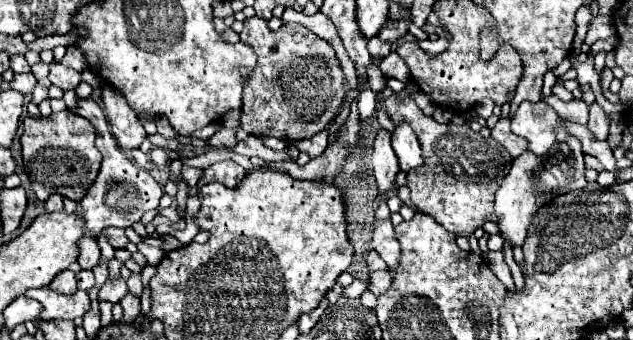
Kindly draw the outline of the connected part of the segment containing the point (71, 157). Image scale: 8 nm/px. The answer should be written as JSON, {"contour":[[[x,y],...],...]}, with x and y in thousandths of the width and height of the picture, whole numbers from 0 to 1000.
{"contour":[[[103,321],[77,344],[39,344],[36,379],[36,474],[55,574],[71,591],[77,574],[96,568],[115,591],[128,591],[160,485],[160,450],[150,432],[150,374],[122,332]]]}

